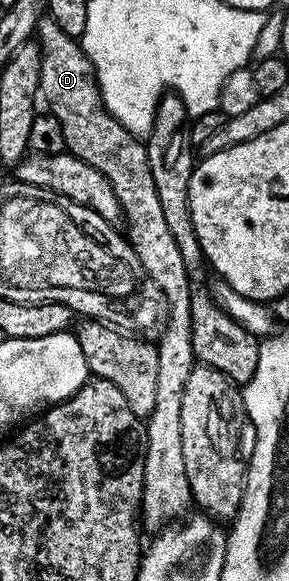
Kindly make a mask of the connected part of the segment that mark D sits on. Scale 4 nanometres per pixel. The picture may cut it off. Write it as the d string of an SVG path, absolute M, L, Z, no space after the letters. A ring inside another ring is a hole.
M50 16L39 19L37 41L41 56L41 76L39 77L41 98L48 102L50 113L55 114L60 121L64 133L66 153L85 160L85 164L93 164L101 176L109 180L113 192L117 192L117 200L123 209L122 221L127 222L125 237L131 243L137 260L145 268L145 272L161 288L167 305L167 320L162 323L161 333L157 338L157 401L153 404L153 412L145 420L147 431L147 451L145 452L145 472L143 473L143 497L141 499L141 522L159 532L182 519L187 509L192 509L193 495L189 488L189 480L185 476L185 456L181 456L181 396L185 396L185 383L189 380L189 372L197 365L193 352L193 336L191 335L191 291L193 283L187 275L185 260L181 260L181 248L177 248L177 240L173 240L173 232L169 232L169 224L165 224L165 215L161 213L161 199L157 196L157 184L153 184L153 172L149 172L146 145L135 135L130 134L107 111L107 105L99 91L95 80L95 67L87 58L82 45L76 39L70 38L54 22Z

